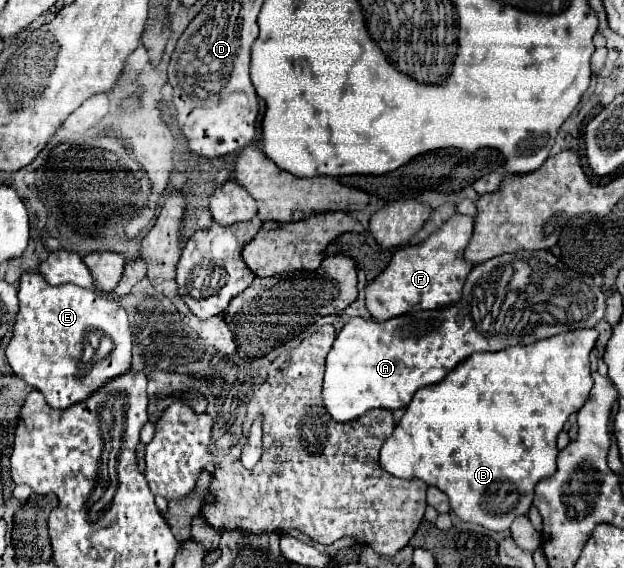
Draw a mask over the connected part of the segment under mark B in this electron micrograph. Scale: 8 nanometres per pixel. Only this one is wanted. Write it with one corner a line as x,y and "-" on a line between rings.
591,328
591,330
571,330
571,332
557,334
553,338
547,338
547,340
529,344
529,346
509,346
509,350
501,350
501,352
477,352
477,354
471,354
471,358
461,362
457,368
453,368
449,372
449,376
443,378
443,382
417,390
417,394
413,396
411,404
405,408
405,414
399,420
395,432
387,438
387,442
381,448
381,460
379,460
381,468
385,468
389,474
393,474
397,478
419,478
425,484
433,484
433,486
441,488
449,496
451,510
465,522
481,524
481,526
485,526
489,530
495,530
495,532
509,530
509,526
517,518
517,514
519,516
527,514
527,510
529,510
529,506
533,502
535,484
541,478
553,474
553,470
557,468
555,466
555,458
557,458
555,440
557,440
557,434
561,432
561,428
567,422
567,418
585,404
585,398
589,396
589,390
593,386
591,368
589,368
589,352
593,350
597,338
599,338
599,332
595,328

